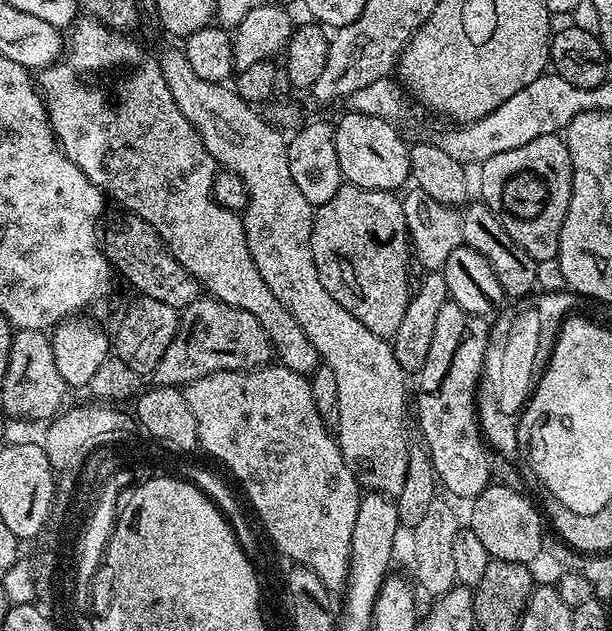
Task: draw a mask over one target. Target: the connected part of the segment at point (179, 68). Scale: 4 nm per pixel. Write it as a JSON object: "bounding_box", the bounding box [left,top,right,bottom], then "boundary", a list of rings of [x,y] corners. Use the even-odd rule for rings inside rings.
{"bounding_box":[158,49,410,496],"boundary":[[[179,49],[166,51],[159,56],[158,63],[170,88],[170,96],[174,96],[174,104],[178,104],[182,116],[190,120],[206,152],[210,152],[212,159],[221,167],[240,175],[244,180],[244,187],[248,189],[248,202],[242,211],[246,244],[258,272],[262,272],[262,280],[266,280],[270,292],[274,292],[274,296],[278,296],[280,303],[294,316],[294,320],[298,320],[302,332],[306,332],[306,336],[320,353],[323,365],[334,372],[334,380],[338,382],[338,424],[334,430],[338,435],[344,463],[365,491],[389,496],[400,494],[402,486],[406,484],[410,445],[410,439],[404,435],[406,375],[392,355],[391,341],[378,337],[374,332],[370,332],[370,328],[366,328],[366,324],[354,320],[354,316],[350,316],[350,312],[346,312],[346,308],[342,308],[342,304],[338,304],[338,300],[334,300],[334,296],[330,296],[330,292],[322,288],[322,280],[318,276],[318,268],[314,264],[310,248],[314,208],[306,200],[306,196],[302,196],[301,190],[290,177],[285,135],[280,135],[283,133],[265,115],[264,119],[253,103],[237,96],[235,89],[218,82],[202,80],[202,76],[198,76],[194,68],[190,68],[188,59]]]}

